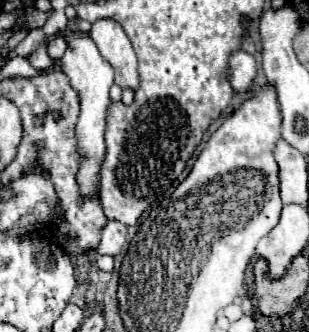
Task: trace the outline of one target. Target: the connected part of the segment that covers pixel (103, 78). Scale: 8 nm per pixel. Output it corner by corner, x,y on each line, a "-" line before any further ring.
70,30
64,36
68,48
64,52
64,56
60,58
60,66
62,72
70,78
72,88
80,94
82,102
80,102
80,118
76,124
76,136
78,136
78,148
80,148
80,156
82,156
82,166
78,170
78,184
80,184
80,192
82,194
94,194
96,186
100,182
100,166
106,154
106,146
104,146
104,130
106,130
106,110
110,106
110,96
108,90
114,84
114,70
108,62
104,62
100,50
96,48
96,42
92,40
92,36
88,32
82,30

